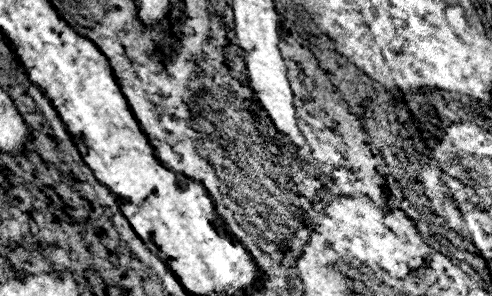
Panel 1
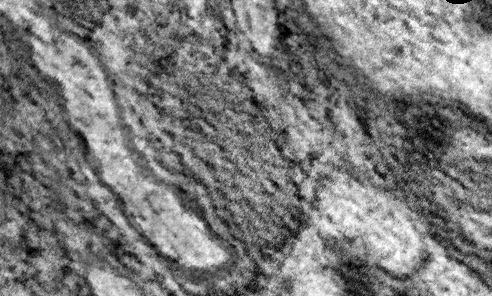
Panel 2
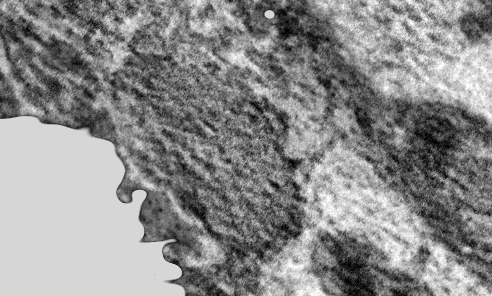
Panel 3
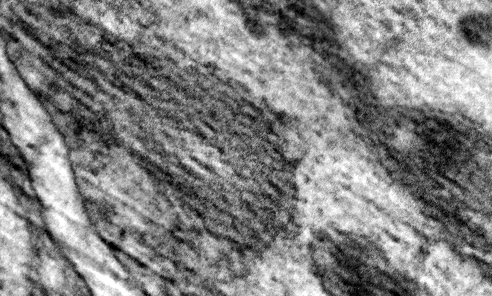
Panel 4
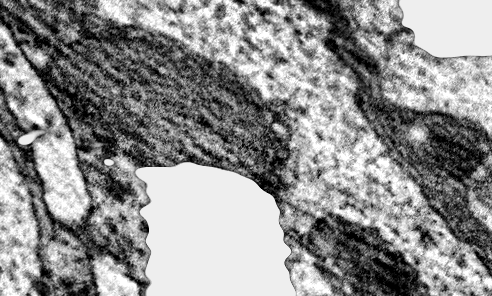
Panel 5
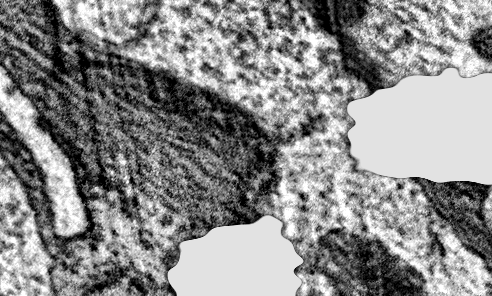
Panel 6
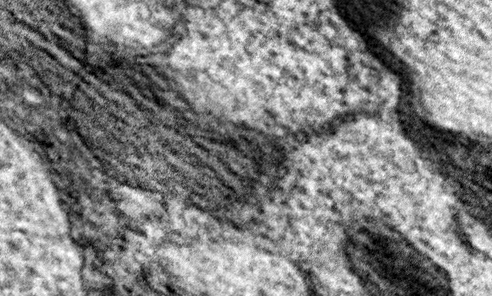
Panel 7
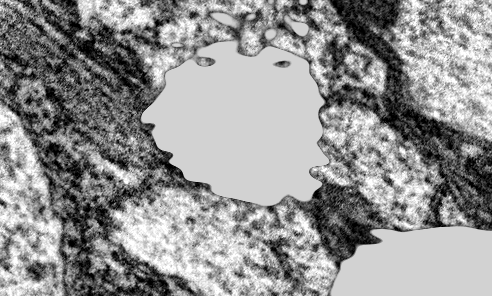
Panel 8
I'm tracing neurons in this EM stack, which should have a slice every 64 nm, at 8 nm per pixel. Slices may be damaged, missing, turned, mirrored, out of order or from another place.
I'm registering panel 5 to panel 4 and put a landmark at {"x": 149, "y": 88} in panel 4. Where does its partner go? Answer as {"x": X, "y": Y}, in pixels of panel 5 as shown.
{"x": 155, "y": 73}

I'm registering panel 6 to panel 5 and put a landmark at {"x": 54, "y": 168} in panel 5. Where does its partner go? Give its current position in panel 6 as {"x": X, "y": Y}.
{"x": 60, "y": 196}

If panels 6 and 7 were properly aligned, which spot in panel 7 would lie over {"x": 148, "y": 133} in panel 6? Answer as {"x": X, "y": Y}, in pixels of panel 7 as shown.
{"x": 176, "y": 133}

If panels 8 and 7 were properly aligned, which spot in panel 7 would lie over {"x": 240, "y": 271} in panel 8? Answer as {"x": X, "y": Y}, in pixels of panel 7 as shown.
{"x": 262, "y": 290}

